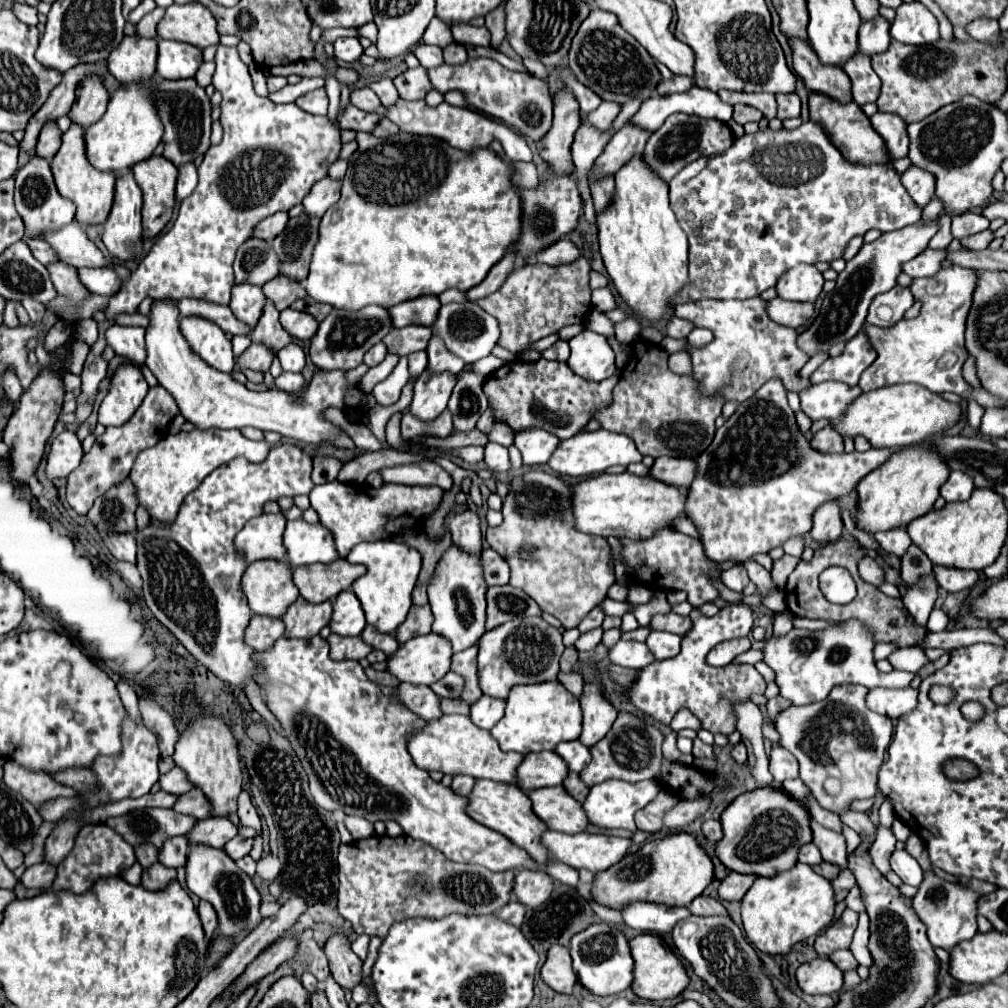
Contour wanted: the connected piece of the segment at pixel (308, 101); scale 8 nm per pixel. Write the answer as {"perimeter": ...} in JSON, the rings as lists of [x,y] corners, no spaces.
{"perimeter":[[[318,88],[318,90],[312,90],[304,96],[300,96],[296,100],[296,104],[310,112],[310,114],[326,114],[328,112],[328,96],[326,96],[326,90],[324,88]]]}

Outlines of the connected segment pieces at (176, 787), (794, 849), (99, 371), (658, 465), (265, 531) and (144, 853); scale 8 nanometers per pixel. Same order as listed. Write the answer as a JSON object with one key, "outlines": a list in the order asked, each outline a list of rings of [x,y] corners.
{"outlines":[[[[178,766],[172,768],[172,772],[162,774],[160,780],[158,780],[158,784],[160,784],[160,788],[164,792],[176,794],[176,796],[180,796],[182,792],[188,792],[190,790],[190,784],[186,784],[186,774]]],[[[770,786],[740,794],[722,812],[720,822],[724,828],[724,838],[716,846],[716,856],[726,868],[740,874],[770,878],[774,874],[790,870],[796,864],[798,850],[804,844],[812,842],[808,810],[784,790]]],[[[98,336],[98,342],[92,346],[88,360],[84,364],[84,372],[82,372],[82,392],[76,398],[78,404],[92,404],[96,394],[98,394],[98,384],[102,378],[106,378],[108,374],[108,364],[100,358],[102,350],[104,350],[106,342],[102,340],[102,336]]],[[[658,458],[650,468],[650,478],[676,488],[688,488],[694,480],[694,460],[682,458]]],[[[262,514],[250,518],[248,524],[240,530],[234,540],[236,552],[244,558],[246,564],[256,560],[282,560],[286,550],[282,548],[282,532],[286,518],[278,514]]],[[[150,844],[142,846],[142,848],[136,848],[136,858],[138,862],[142,864],[142,868],[150,868],[152,864],[158,862],[158,850],[156,848],[150,848]]]]}

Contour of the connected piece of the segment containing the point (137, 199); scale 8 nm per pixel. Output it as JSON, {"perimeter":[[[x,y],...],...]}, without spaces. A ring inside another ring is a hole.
{"perimeter":[[[132,172],[118,176],[110,216],[104,222],[104,246],[116,260],[134,260],[142,254],[142,192]]]}

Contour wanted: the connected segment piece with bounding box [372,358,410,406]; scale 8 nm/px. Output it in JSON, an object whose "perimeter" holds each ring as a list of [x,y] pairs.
{"perimeter":[[[400,358],[398,366],[394,368],[394,372],[382,380],[380,384],[376,384],[376,388],[372,390],[372,396],[376,398],[376,402],[380,406],[390,406],[390,404],[396,404],[398,398],[400,398],[400,392],[402,392],[402,386],[406,384],[406,380],[410,378],[408,374],[408,364],[406,364],[406,358]]]}

